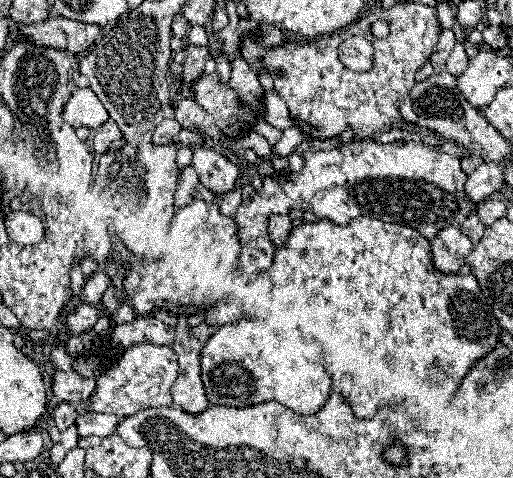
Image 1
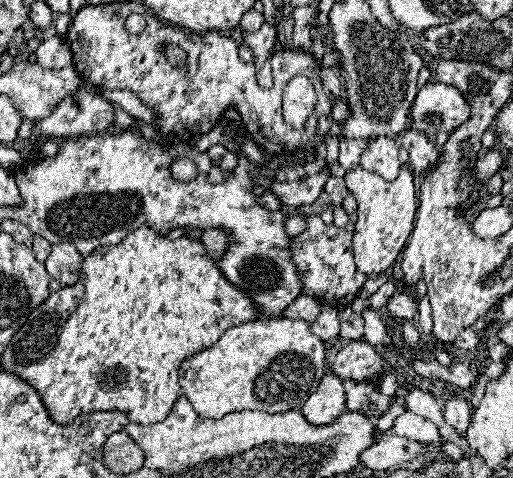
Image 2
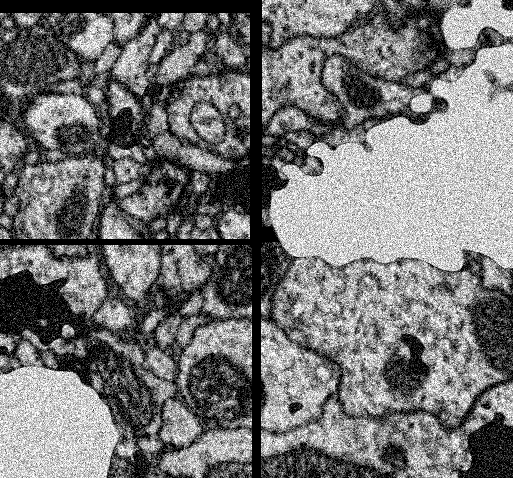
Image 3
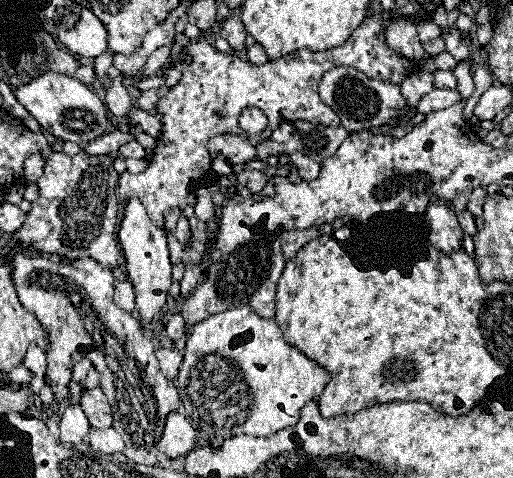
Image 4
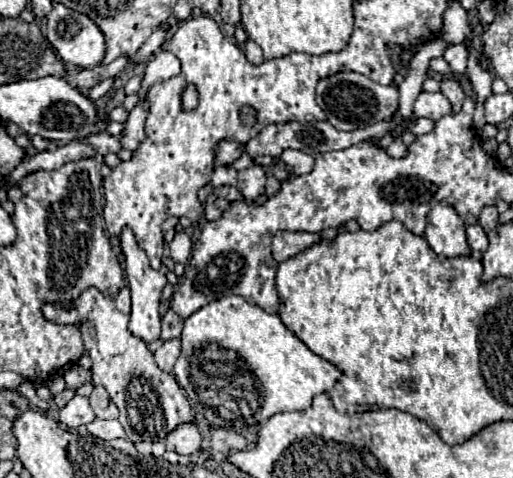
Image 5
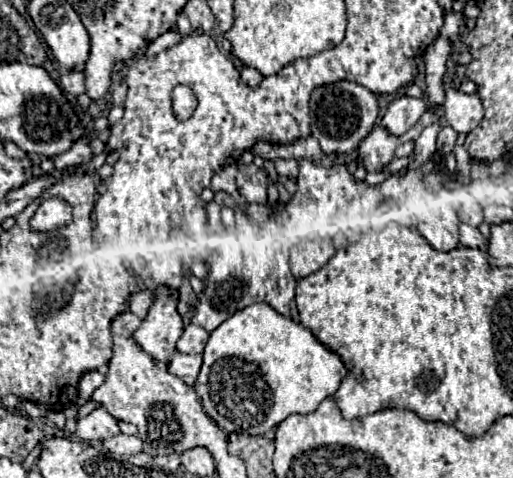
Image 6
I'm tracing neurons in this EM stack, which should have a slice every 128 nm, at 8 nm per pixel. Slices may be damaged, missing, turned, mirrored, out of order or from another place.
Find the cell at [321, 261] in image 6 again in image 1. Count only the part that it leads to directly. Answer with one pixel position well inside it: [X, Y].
[280, 226]

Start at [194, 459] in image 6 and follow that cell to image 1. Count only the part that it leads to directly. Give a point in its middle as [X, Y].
[188, 392]

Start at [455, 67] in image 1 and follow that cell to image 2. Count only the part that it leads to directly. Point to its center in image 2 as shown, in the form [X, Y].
[51, 54]

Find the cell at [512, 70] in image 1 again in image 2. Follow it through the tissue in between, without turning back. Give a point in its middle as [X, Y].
[36, 92]

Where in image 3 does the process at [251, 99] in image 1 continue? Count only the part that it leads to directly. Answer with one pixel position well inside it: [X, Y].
[231, 54]

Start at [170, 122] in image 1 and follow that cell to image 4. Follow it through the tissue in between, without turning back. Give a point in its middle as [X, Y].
[135, 151]

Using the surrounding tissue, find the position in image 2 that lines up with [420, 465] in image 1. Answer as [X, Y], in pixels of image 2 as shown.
[93, 466]

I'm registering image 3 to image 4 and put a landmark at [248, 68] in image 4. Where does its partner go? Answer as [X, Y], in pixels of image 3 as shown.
[238, 78]

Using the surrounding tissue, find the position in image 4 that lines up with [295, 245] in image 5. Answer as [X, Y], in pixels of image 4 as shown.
[302, 247]

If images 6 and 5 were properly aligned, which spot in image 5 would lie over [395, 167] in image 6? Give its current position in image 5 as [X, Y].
[416, 154]

